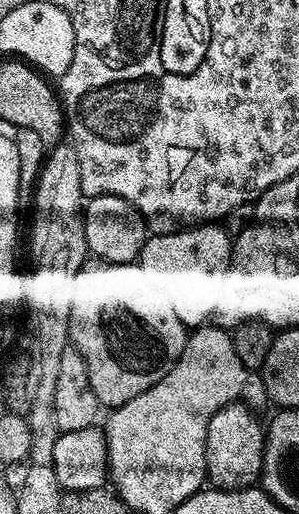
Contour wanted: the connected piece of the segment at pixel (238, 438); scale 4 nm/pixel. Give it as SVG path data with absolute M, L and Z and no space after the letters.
M238 401L221 408L205 436L205 464L207 482L220 490L245 490L260 481L263 472L263 439L265 426L255 419L256 411Z

